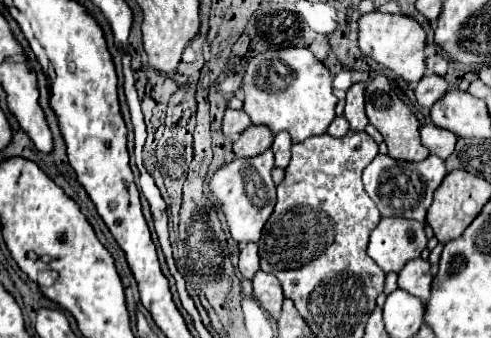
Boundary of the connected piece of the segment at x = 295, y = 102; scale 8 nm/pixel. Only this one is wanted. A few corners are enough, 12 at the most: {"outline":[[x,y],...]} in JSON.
{"outline":[[309,49],[253,57],[255,125],[293,143],[327,133],[337,97]]}

